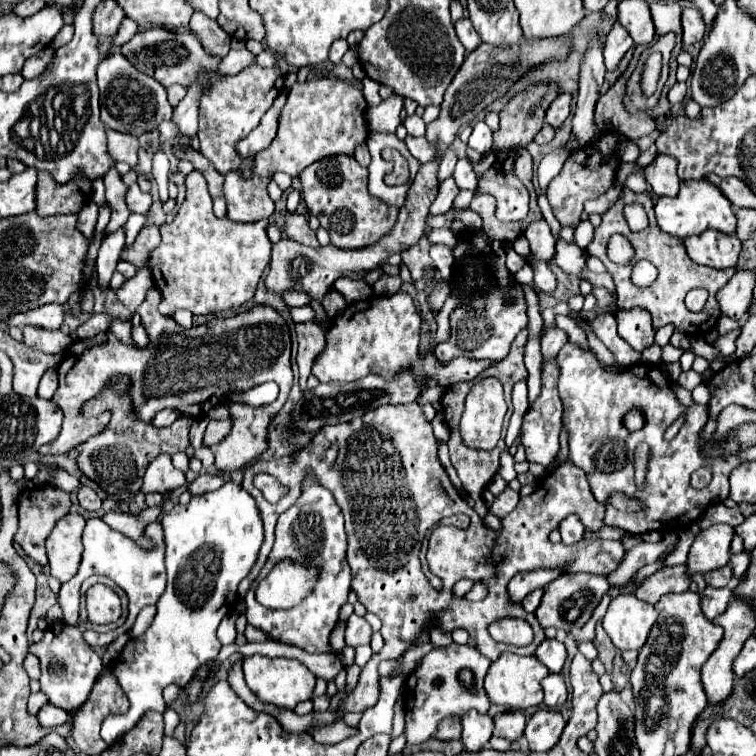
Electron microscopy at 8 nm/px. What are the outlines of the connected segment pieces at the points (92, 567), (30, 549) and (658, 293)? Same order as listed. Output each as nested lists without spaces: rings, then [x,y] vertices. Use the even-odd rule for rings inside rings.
[[[90,517],[86,521],[84,533],[82,533],[82,541],[84,541],[84,555],[82,555],[82,563],[78,573],[74,575],[74,579],[70,579],[68,583],[62,583],[60,595],[58,595],[58,603],[64,611],[64,621],[66,623],[80,623],[80,585],[90,577],[90,575],[106,575],[110,577],[126,595],[128,595],[128,619],[122,627],[118,627],[110,633],[94,633],[88,631],[86,633],[86,643],[90,647],[108,647],[112,641],[116,641],[122,633],[128,633],[134,625],[136,615],[140,613],[142,607],[146,605],[154,605],[162,591],[166,589],[166,569],[164,569],[164,533],[162,533],[162,525],[156,521],[152,525],[148,525],[146,535],[156,543],[154,551],[142,551],[132,539],[128,539],[126,535],[122,535],[120,531],[110,529],[110,525],[106,525],[100,517]]]
[[[48,487],[48,489],[36,489],[36,491],[28,491],[26,499],[22,499],[22,493],[18,497],[18,531],[14,535],[14,541],[34,559],[40,561],[40,565],[48,563],[46,557],[46,549],[44,549],[44,541],[48,537],[48,533],[52,531],[52,527],[56,525],[58,519],[62,519],[68,511],[70,511],[70,493],[64,493],[56,487]]]
[[[628,187],[622,189],[622,195],[620,199],[614,203],[614,207],[602,217],[602,225],[594,231],[594,239],[592,243],[586,247],[586,253],[592,255],[592,257],[598,257],[608,273],[612,275],[614,279],[614,285],[616,285],[616,305],[620,309],[632,309],[636,305],[648,309],[652,313],[652,321],[654,321],[654,327],[662,327],[666,323],[674,323],[676,325],[676,331],[682,331],[684,335],[688,337],[704,337],[710,329],[714,329],[714,325],[718,323],[720,319],[720,307],[718,307],[718,301],[716,301],[716,291],[720,287],[724,287],[730,277],[736,273],[734,267],[730,269],[724,269],[724,271],[718,271],[718,269],[712,269],[712,267],[702,267],[698,263],[692,263],[692,259],[686,255],[686,249],[684,249],[684,241],[674,237],[674,235],[666,235],[664,231],[660,231],[660,227],[656,225],[656,217],[654,213],[654,205],[652,205],[652,199],[648,193],[634,193],[630,191]],[[628,203],[640,203],[644,205],[646,213],[648,213],[649,224],[640,233],[632,233],[624,215],[622,215],[622,207],[628,205]],[[612,233],[622,233],[632,245],[636,245],[636,259],[650,259],[656,267],[658,267],[658,279],[652,287],[646,287],[646,289],[638,289],[632,285],[630,281],[630,267],[632,265],[614,265],[608,255],[606,255],[606,249],[604,249],[604,243],[608,243],[610,235]],[[694,287],[702,287],[706,289],[710,295],[708,295],[708,313],[706,311],[700,311],[700,313],[692,313],[686,309],[684,305],[684,295],[694,289]]]

